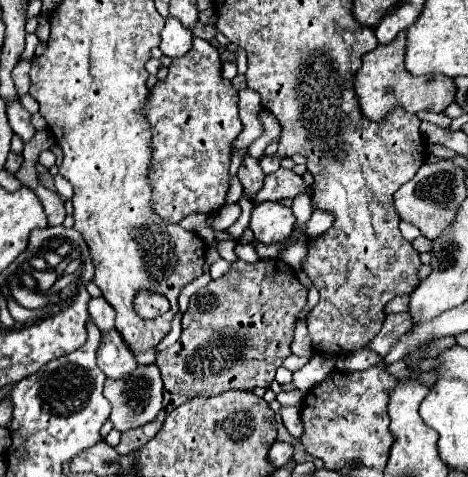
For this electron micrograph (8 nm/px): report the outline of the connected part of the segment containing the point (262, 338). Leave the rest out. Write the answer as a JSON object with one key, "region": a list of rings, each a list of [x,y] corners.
{"region":[[[280,257],[258,259],[256,263],[236,261],[224,277],[210,281],[206,287],[196,291],[190,297],[190,307],[186,315],[182,317],[180,339],[172,347],[158,353],[156,357],[156,365],[164,379],[162,411],[158,413],[154,421],[138,429],[130,429],[122,433],[122,439],[116,445],[116,451],[120,455],[136,453],[142,445],[146,445],[160,431],[166,415],[192,397],[214,397],[230,389],[246,389],[246,391],[252,391],[254,387],[268,389],[270,383],[274,381],[276,369],[282,365],[282,361],[288,355],[292,355],[290,343],[294,339],[294,323],[296,323],[296,315],[306,305],[306,295],[308,295],[308,289],[300,285],[300,281],[294,275],[294,269],[286,265]]]}

